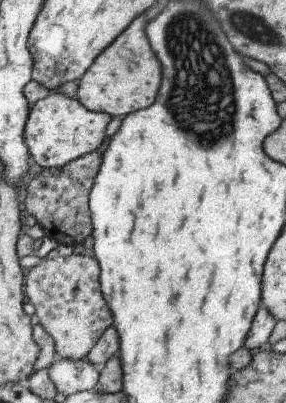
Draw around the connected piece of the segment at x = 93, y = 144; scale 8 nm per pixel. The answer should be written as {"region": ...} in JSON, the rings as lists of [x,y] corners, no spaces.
{"region":[[[50,91],[29,110],[24,137],[29,155],[42,168],[60,169],[76,158],[93,152],[102,145],[106,137],[106,127],[112,119],[104,112],[91,112],[77,99]]]}

